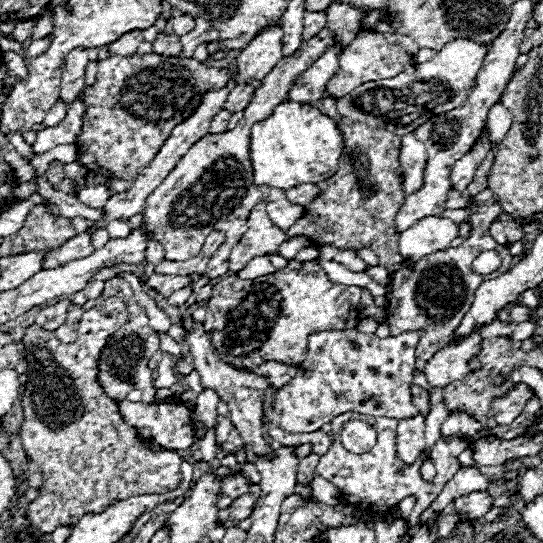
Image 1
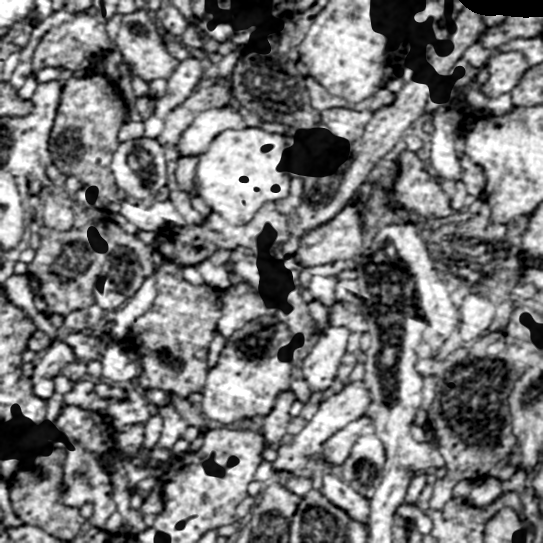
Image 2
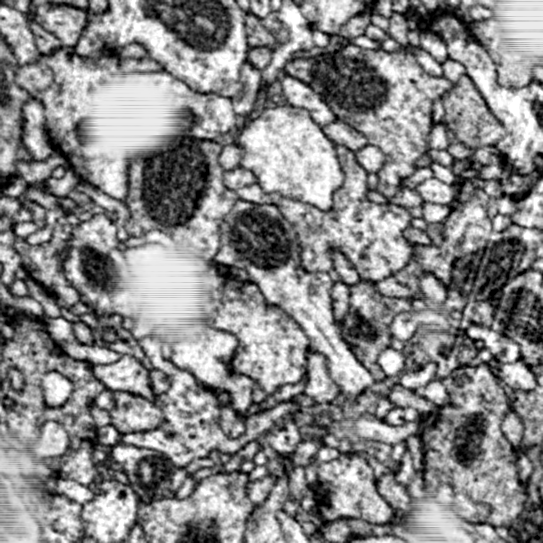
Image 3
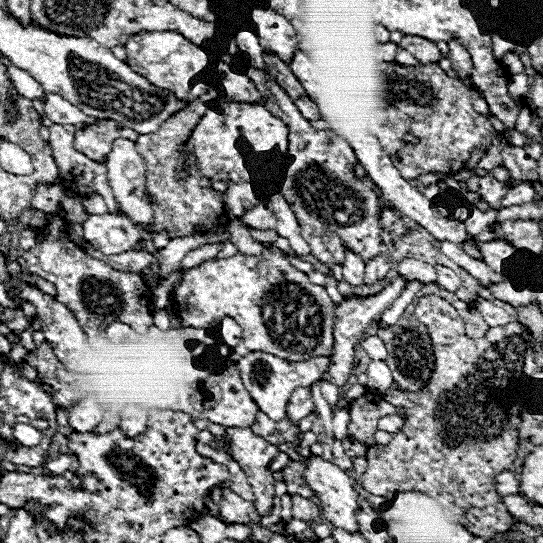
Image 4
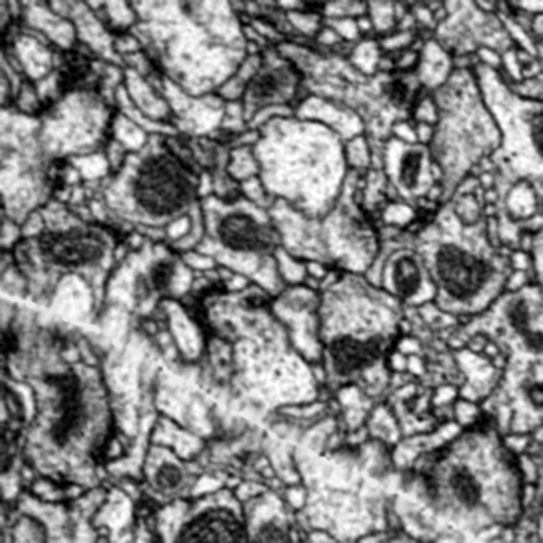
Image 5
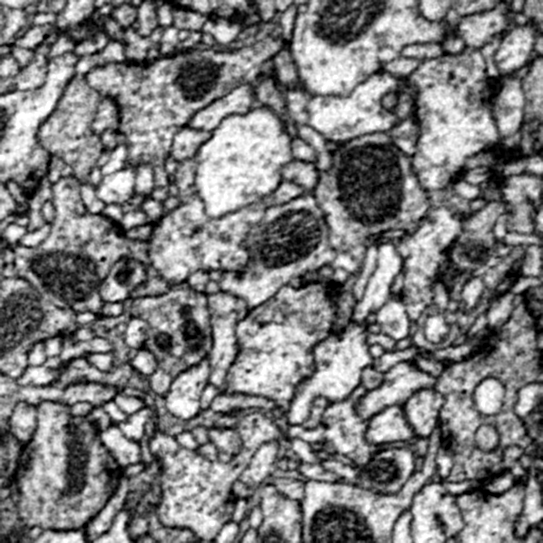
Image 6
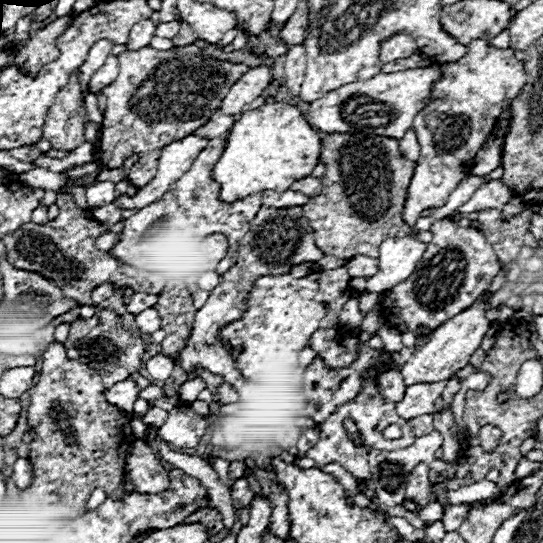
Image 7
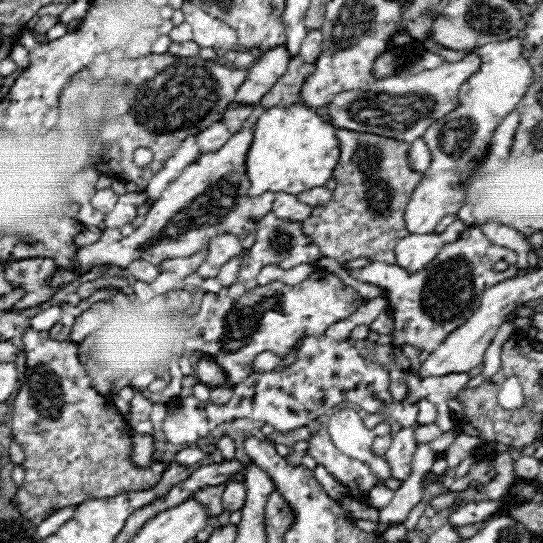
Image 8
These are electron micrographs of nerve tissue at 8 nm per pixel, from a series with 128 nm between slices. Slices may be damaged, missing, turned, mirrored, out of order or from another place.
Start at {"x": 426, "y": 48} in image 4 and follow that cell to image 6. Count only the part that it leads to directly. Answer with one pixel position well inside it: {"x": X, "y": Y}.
{"x": 147, "y": 18}

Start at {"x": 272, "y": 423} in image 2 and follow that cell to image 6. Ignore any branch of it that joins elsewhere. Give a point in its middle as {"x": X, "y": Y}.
{"x": 262, "y": 462}

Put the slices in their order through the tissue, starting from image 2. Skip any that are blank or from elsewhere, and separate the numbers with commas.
2, 5, 6, 3, 7, 8, 1, 4

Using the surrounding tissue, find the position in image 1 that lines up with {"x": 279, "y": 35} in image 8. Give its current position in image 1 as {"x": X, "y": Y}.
{"x": 271, "y": 31}

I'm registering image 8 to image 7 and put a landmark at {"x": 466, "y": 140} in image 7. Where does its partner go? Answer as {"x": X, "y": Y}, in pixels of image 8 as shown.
{"x": 474, "y": 144}

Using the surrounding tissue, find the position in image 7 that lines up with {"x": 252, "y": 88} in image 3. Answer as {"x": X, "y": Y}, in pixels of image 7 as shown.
{"x": 290, "y": 88}

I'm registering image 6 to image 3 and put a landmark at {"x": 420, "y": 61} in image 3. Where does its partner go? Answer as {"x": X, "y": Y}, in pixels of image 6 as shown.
{"x": 122, "y": 61}

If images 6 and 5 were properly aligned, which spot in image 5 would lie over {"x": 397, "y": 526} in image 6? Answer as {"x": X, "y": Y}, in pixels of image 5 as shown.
{"x": 150, "y": 529}

